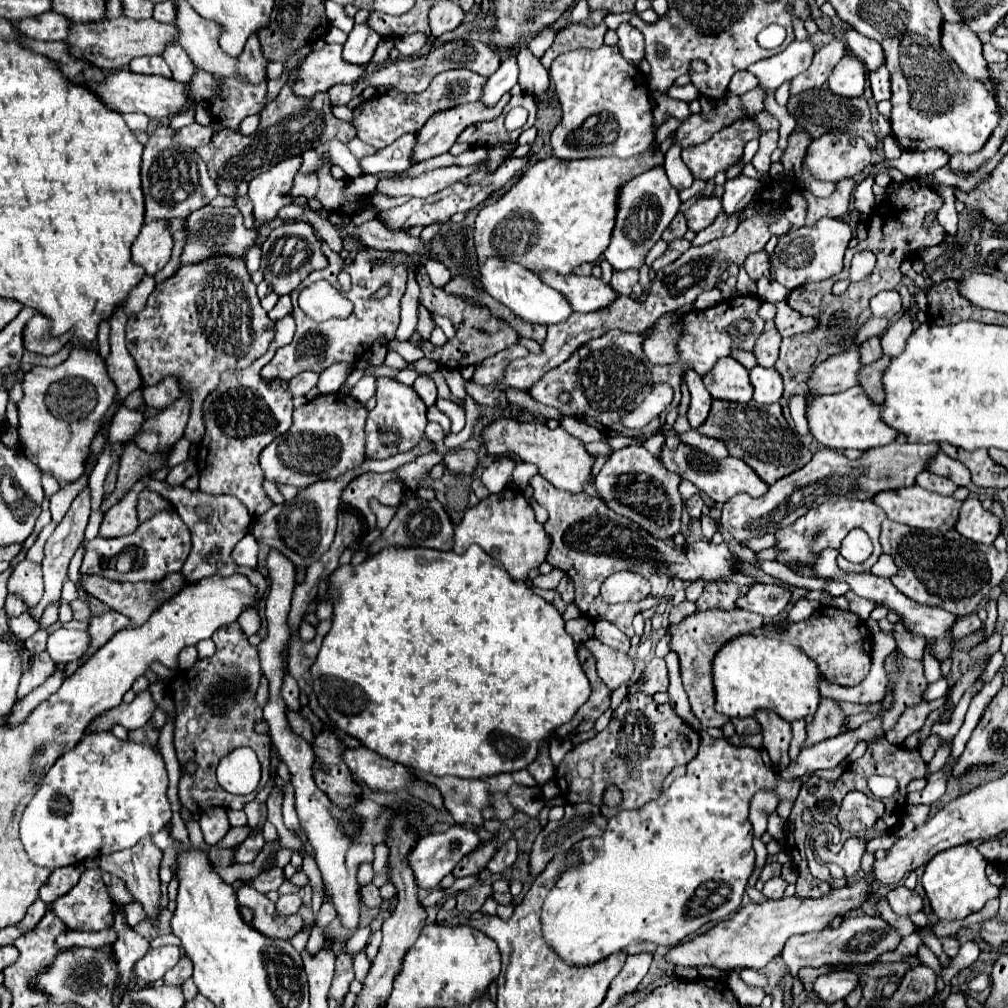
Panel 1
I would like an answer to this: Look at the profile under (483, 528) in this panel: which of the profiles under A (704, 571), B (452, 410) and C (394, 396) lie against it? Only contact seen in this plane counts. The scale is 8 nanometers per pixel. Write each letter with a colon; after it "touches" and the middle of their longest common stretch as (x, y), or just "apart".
A: touches (549, 539)
B: apart
C: apart

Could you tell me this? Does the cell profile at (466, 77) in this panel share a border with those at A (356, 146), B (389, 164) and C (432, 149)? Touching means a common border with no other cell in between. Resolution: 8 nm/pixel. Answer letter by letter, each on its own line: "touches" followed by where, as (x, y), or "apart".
A: touches (365, 142)
B: touches (395, 140)
C: touches (446, 109)

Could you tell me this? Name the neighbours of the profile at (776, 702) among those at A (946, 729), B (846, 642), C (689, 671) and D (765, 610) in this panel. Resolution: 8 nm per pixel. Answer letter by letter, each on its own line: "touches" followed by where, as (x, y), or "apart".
A: apart
B: touches (800, 650)
C: touches (711, 675)
D: apart

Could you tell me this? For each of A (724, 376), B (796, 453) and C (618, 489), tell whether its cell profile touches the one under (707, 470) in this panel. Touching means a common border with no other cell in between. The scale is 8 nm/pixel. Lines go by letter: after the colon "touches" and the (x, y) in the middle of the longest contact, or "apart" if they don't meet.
A: apart
B: touches (751, 469)
C: touches (670, 471)

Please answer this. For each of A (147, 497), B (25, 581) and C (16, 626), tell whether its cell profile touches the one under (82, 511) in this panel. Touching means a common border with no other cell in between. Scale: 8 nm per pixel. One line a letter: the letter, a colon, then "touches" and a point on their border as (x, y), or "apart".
A: apart
B: touches (43, 583)
C: touches (32, 616)

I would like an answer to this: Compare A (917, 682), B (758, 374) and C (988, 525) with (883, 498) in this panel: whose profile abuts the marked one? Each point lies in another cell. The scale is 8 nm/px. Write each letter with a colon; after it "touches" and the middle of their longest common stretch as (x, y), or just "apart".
A: apart
B: apart
C: touches (956, 515)

